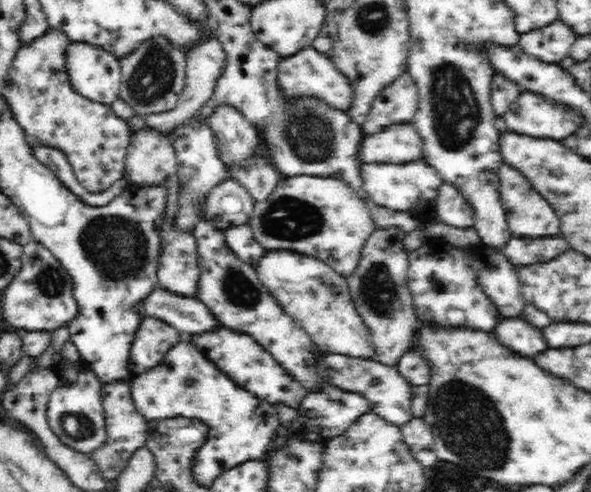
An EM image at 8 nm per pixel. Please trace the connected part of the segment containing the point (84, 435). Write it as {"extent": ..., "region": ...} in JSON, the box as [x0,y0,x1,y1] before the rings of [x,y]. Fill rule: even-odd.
{"extent":[47,359,107,454],"region":[[[84,359],[74,363],[70,369],[62,369],[60,361],[54,369],[60,380],[48,402],[47,417],[53,432],[59,436],[63,444],[87,454],[95,453],[107,444],[107,416],[103,407],[104,383],[98,379]]]}

